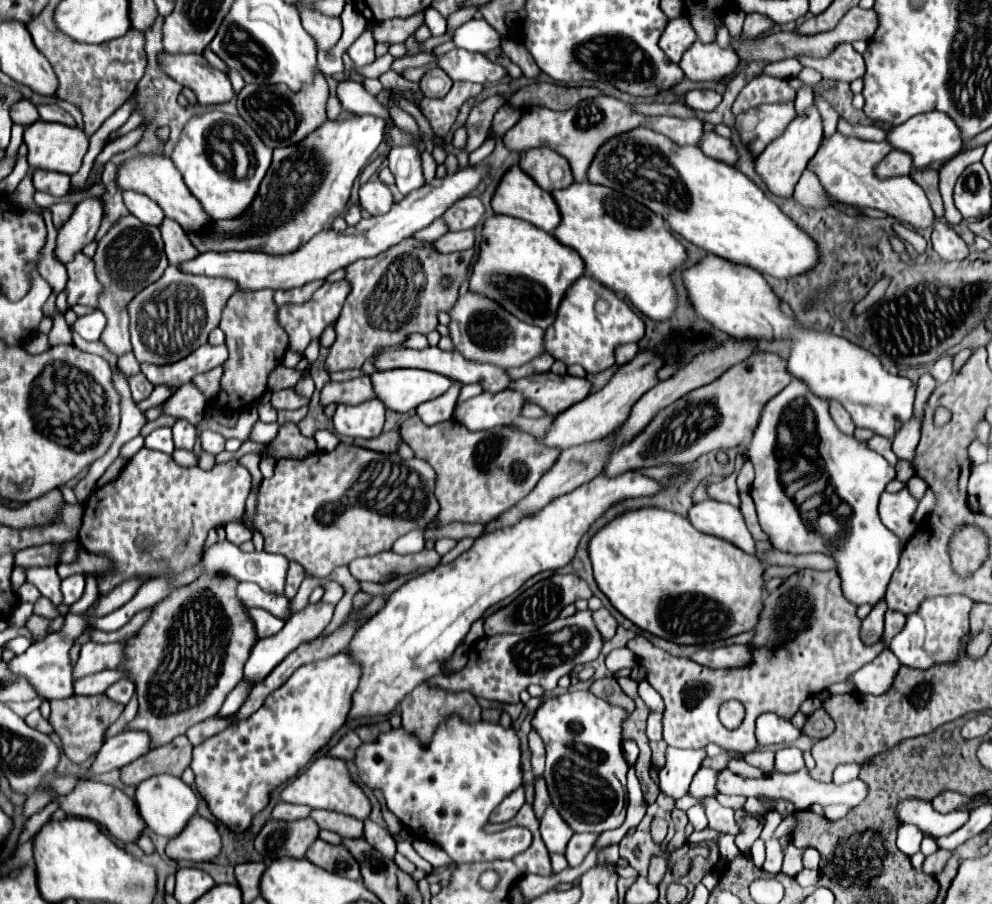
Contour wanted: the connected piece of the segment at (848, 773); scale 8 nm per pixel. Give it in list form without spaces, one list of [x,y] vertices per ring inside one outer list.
[[[838,765],[836,771],[834,771],[834,783],[846,783],[846,781],[852,781],[856,779],[860,773],[860,767],[858,765]]]

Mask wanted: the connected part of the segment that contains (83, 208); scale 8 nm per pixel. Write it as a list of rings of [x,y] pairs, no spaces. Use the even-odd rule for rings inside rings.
[[[88,195],[82,199],[72,217],[64,223],[64,227],[58,231],[56,241],[56,257],[66,263],[72,259],[72,253],[78,253],[86,243],[90,243],[100,227],[102,219],[102,203],[98,195]]]

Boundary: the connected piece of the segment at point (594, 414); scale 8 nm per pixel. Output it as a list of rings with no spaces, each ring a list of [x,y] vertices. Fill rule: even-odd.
[[[638,353],[636,359],[632,359],[630,363],[622,365],[614,377],[610,379],[610,383],[596,391],[590,393],[584,401],[572,405],[570,409],[566,409],[564,413],[554,417],[554,423],[548,427],[546,435],[542,439],[538,439],[542,445],[546,447],[556,447],[556,449],[570,449],[576,445],[584,445],[584,443],[592,443],[592,441],[600,441],[604,437],[608,437],[610,433],[616,431],[616,427],[620,427],[632,405],[648,391],[652,389],[658,379],[656,379],[656,371],[660,369],[660,361],[656,361],[656,357],[652,357],[652,353]]]

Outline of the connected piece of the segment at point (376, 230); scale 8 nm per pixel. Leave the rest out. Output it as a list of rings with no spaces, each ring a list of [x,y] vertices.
[[[468,165],[460,167],[456,173],[446,175],[442,179],[434,177],[432,183],[426,183],[424,187],[412,191],[406,195],[400,203],[394,203],[392,209],[386,215],[368,217],[362,219],[358,225],[348,227],[346,231],[334,231],[320,233],[308,241],[308,245],[302,245],[296,253],[290,253],[290,257],[268,257],[266,253],[254,253],[254,251],[226,251],[226,253],[202,253],[190,261],[184,261],[178,265],[182,273],[190,275],[206,275],[206,277],[218,277],[218,279],[230,279],[238,285],[238,291],[258,291],[258,289],[294,289],[302,287],[316,279],[326,279],[332,271],[342,269],[350,265],[352,261],[364,259],[364,257],[376,257],[384,249],[400,243],[406,237],[412,237],[416,231],[428,227],[434,219],[442,217],[450,205],[454,205],[458,199],[470,195],[490,173],[490,165]]]

